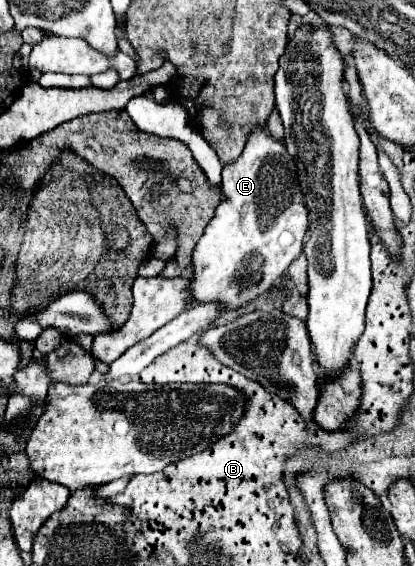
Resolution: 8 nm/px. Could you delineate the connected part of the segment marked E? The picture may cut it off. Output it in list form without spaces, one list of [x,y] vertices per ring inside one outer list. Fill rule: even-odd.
[[[260,127],[260,131],[254,131],[248,137],[240,159],[236,159],[236,163],[228,163],[228,167],[222,169],[222,193],[224,201],[216,207],[216,215],[208,223],[192,253],[194,271],[190,293],[194,301],[224,301],[230,305],[232,311],[236,311],[240,305],[264,295],[270,285],[288,269],[288,265],[298,259],[304,249],[302,239],[308,229],[308,209],[304,205],[294,159],[286,151],[284,143],[272,137],[268,127]]]

